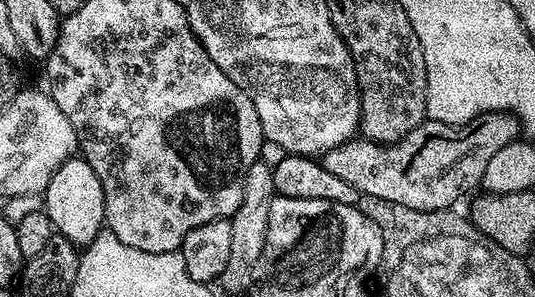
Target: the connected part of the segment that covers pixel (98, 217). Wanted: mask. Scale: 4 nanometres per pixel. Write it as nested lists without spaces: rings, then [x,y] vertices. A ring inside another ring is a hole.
[[[72,156],[65,164],[61,164],[61,168],[57,168],[57,172],[49,180],[45,191],[45,212],[54,233],[58,237],[66,238],[76,248],[87,247],[104,229],[104,204],[101,180],[97,180],[91,165],[81,156]]]

